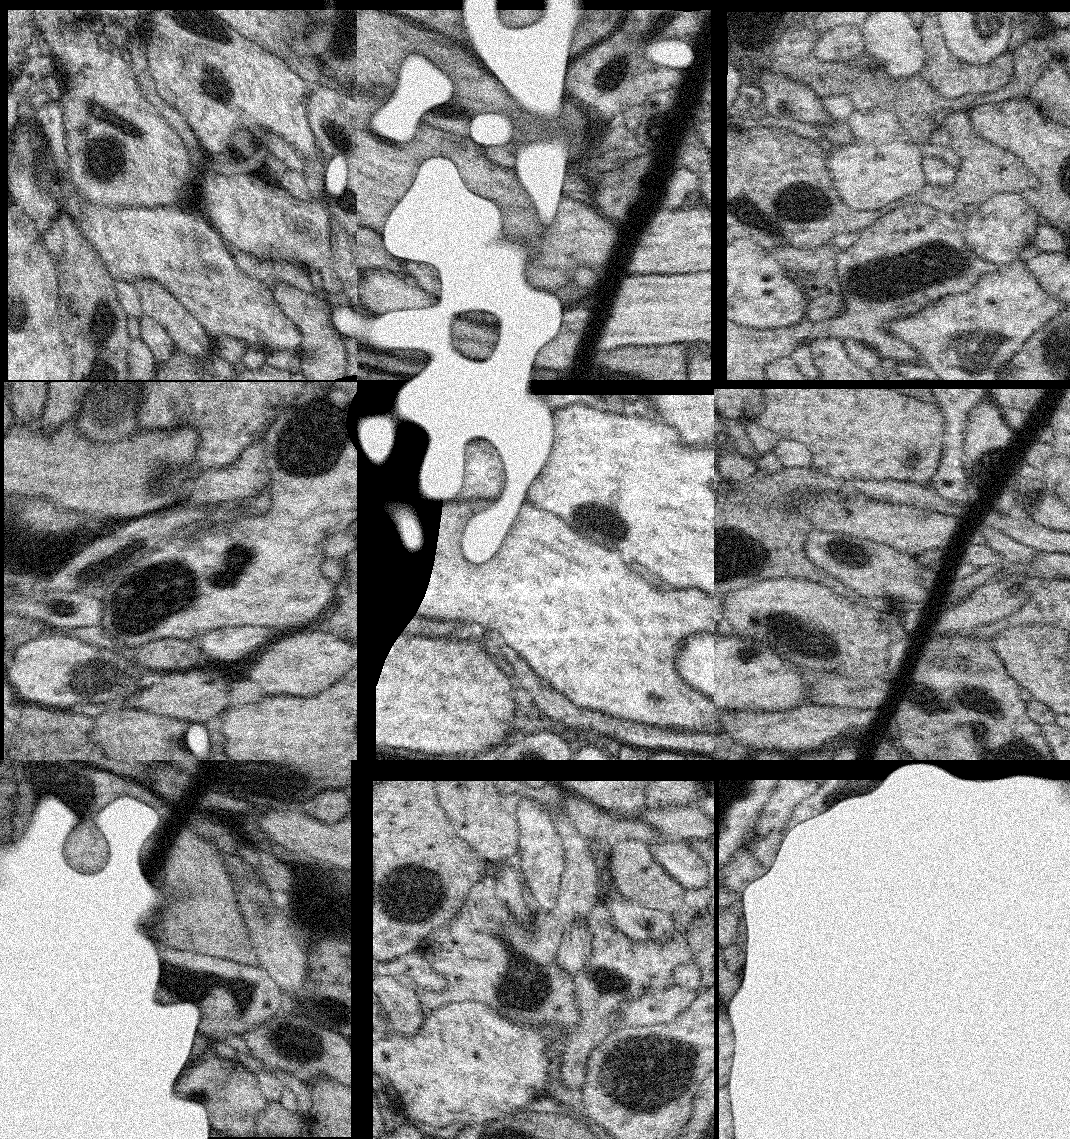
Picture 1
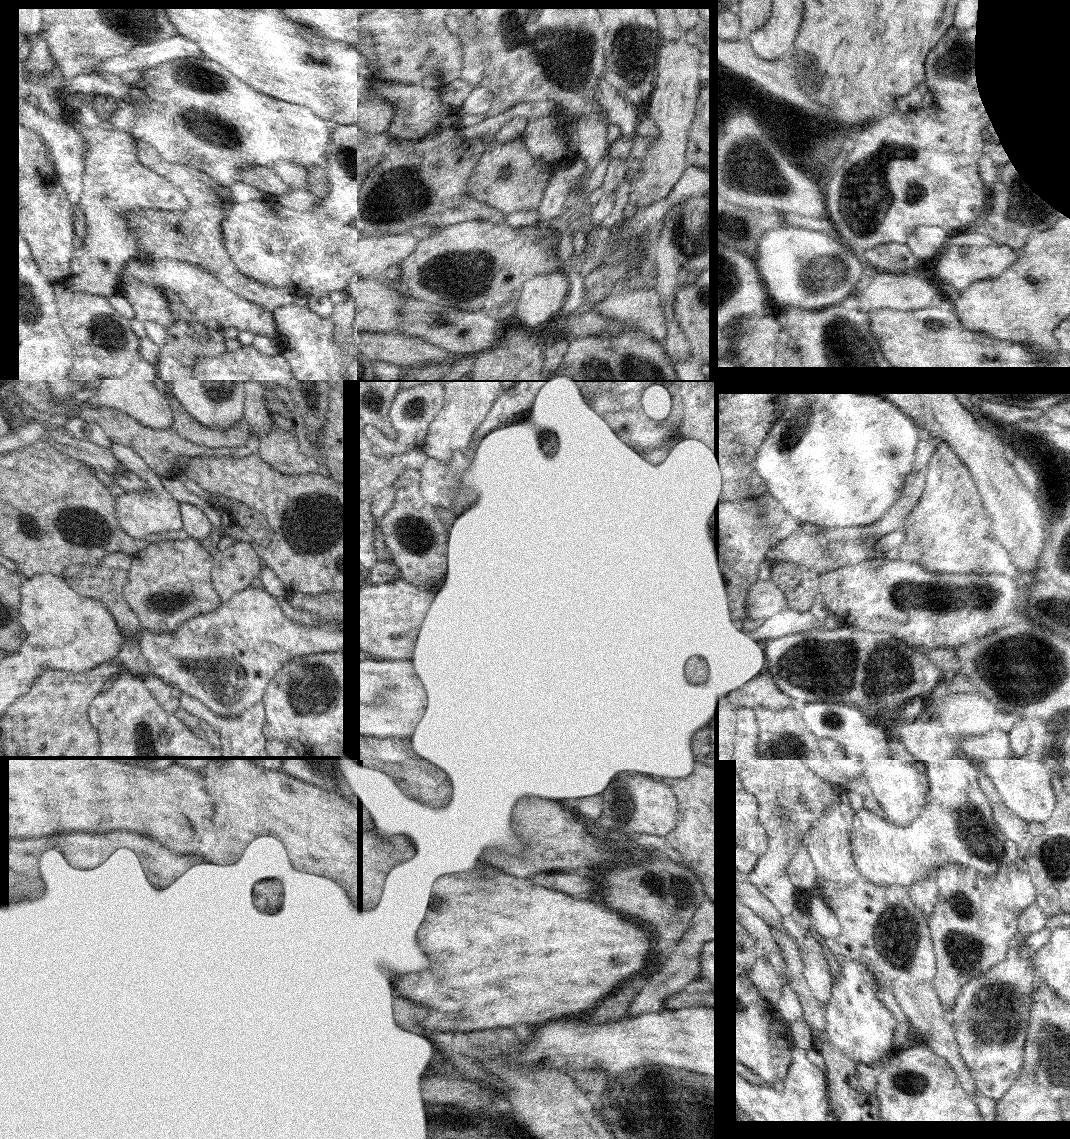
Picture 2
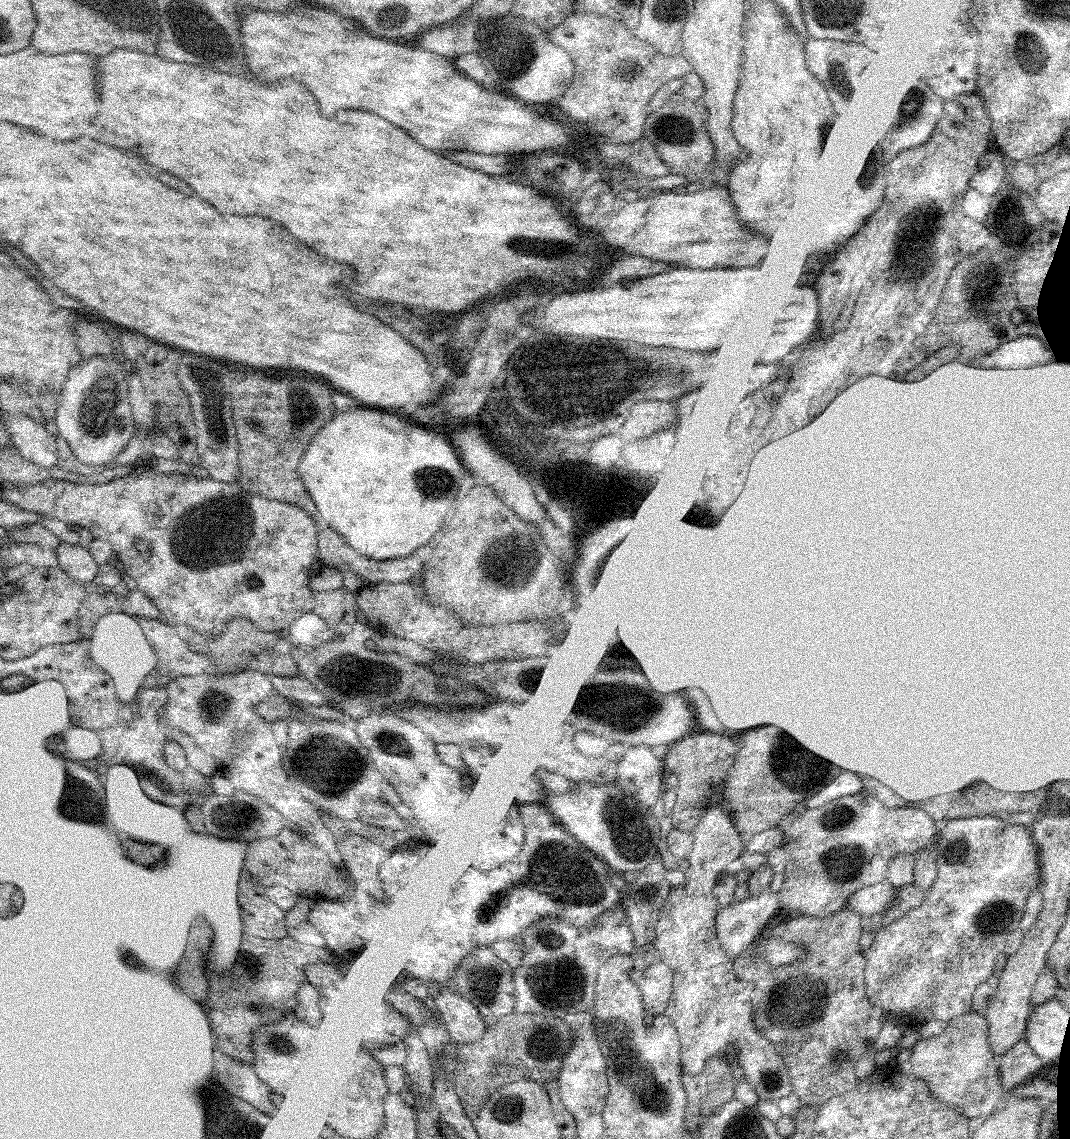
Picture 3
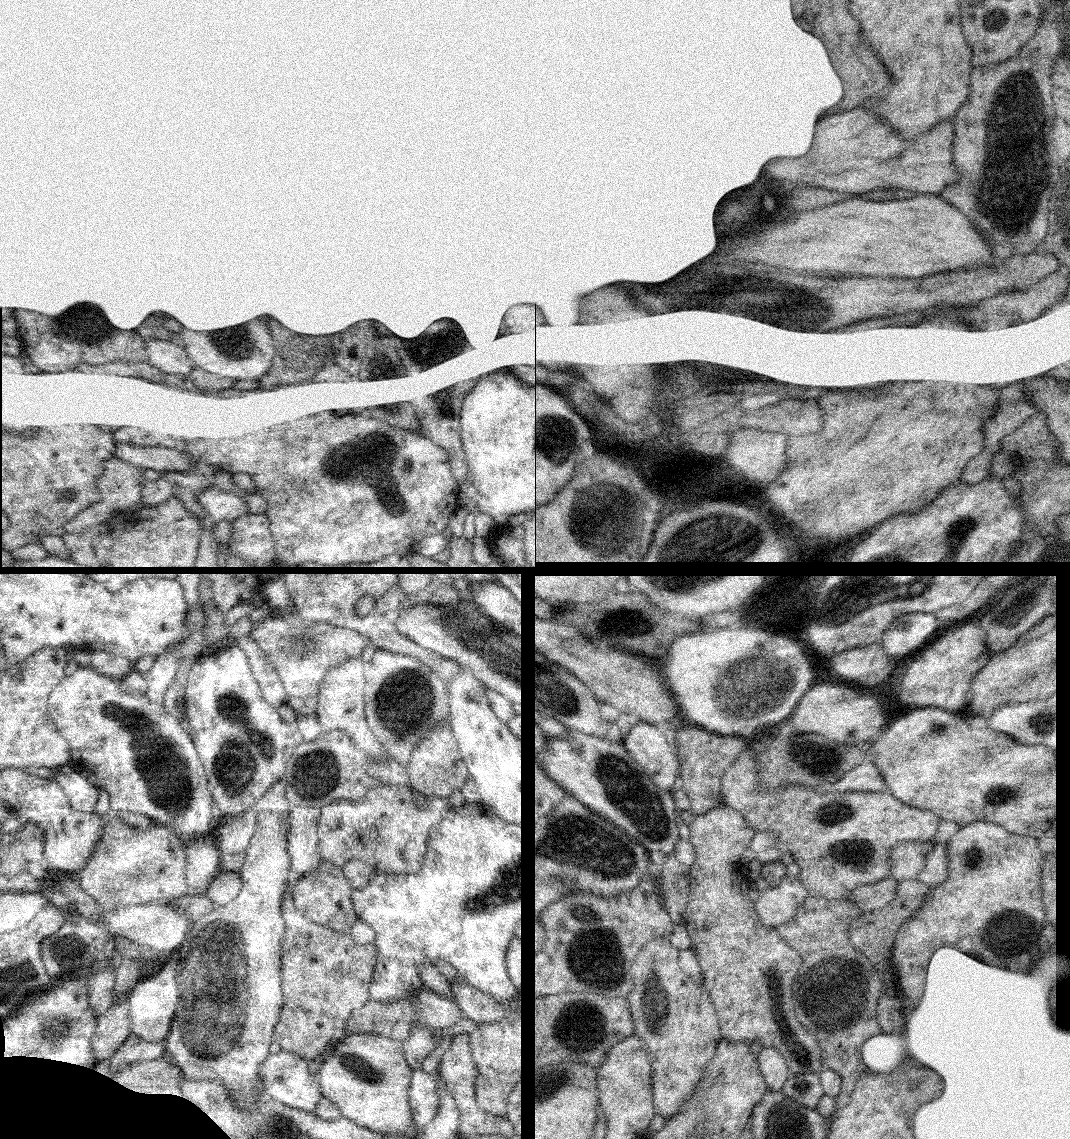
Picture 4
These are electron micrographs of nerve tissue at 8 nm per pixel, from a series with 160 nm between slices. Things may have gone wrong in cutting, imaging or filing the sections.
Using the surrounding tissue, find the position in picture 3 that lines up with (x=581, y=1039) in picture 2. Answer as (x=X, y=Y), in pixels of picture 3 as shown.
(x=455, y=316)

